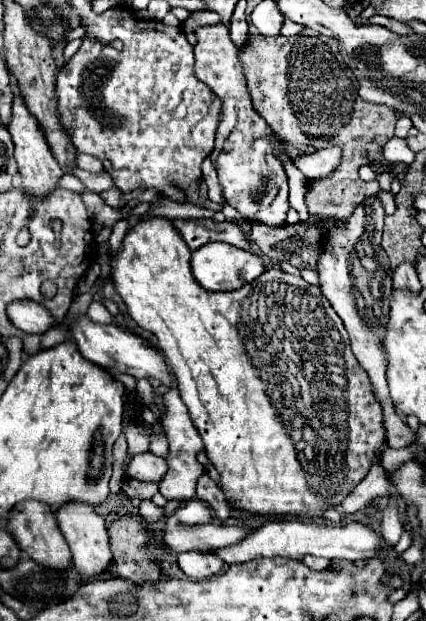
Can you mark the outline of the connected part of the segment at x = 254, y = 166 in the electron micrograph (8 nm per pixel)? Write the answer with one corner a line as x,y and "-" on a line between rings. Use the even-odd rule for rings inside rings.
199,26
195,28
195,34
199,38
195,46
195,76
205,82
221,100
217,140
211,160
217,170
219,156
219,184
223,188
223,198
243,216
257,218
267,226
283,226
285,214
289,210
289,186
285,168
271,150
276,146
281,148
281,141
273,136
271,130
267,130
267,124
251,106
243,68
237,56
239,50
235,50
235,44
229,38
229,28

